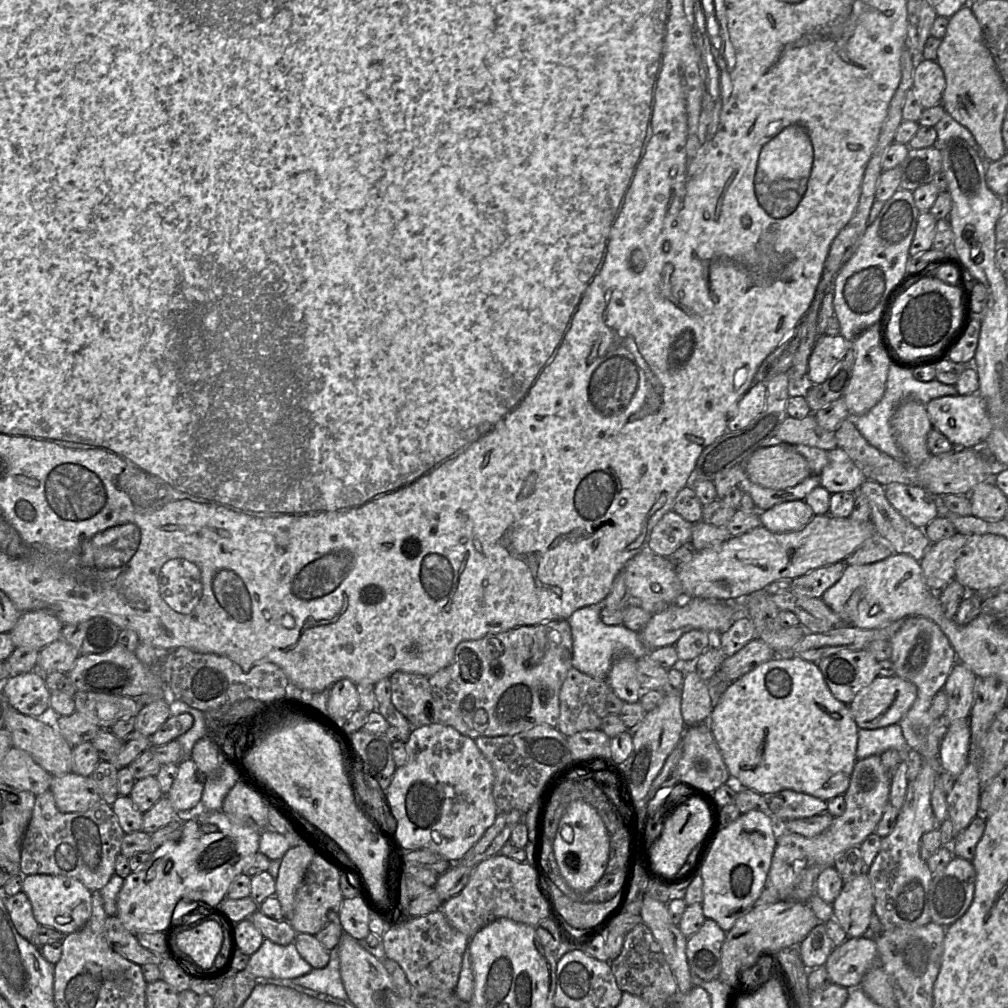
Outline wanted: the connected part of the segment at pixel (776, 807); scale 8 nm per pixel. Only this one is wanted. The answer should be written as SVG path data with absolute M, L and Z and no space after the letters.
M782 790L764 796L768 797L770 814L778 821L806 818L827 812L827 801L805 793Z

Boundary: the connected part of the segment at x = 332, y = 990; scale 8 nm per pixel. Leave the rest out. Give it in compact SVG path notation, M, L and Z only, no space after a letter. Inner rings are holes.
M337 946L329 951L329 955L330 960L326 967L321 969L313 968L311 972L303 976L292 978L292 981L319 993L325 993L351 1003L340 975Z

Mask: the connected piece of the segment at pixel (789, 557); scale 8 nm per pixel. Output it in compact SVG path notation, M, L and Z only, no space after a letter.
M814 515L802 529L773 533L763 526L732 536L712 548L697 551L693 559L676 566L684 598L727 601L761 591L780 579L793 580L817 568L845 559L876 535L872 522Z

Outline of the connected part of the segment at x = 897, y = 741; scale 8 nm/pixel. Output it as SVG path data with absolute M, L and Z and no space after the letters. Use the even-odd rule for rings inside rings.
M891 724L886 727L877 729L861 729L858 730L858 741L856 749L856 758L861 760L872 755L881 755L888 749L895 749L901 754L901 760L903 760L902 754L905 754L908 746L903 737L902 730L899 724Z

